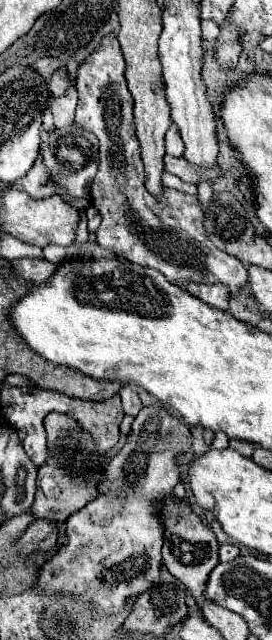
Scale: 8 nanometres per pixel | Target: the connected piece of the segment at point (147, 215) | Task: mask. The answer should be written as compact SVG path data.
M108 34L100 42L100 46L84 60L84 64L80 64L74 84L80 96L78 106L76 106L76 126L96 134L96 138L100 140L100 168L90 190L92 204L102 214L102 224L96 230L96 236L98 236L96 242L102 248L108 248L130 262L160 270L176 286L188 286L192 282L208 282L208 284L224 282L232 294L236 294L242 286L246 286L248 284L246 266L236 256L212 246L210 238L204 234L204 226L202 226L204 212L196 196L188 196L172 188L164 188L160 196L152 196L146 190L144 164L140 158L140 144L136 138L136 128L134 128L134 118L132 118L132 96L126 86L124 56L120 52L116 34Z

